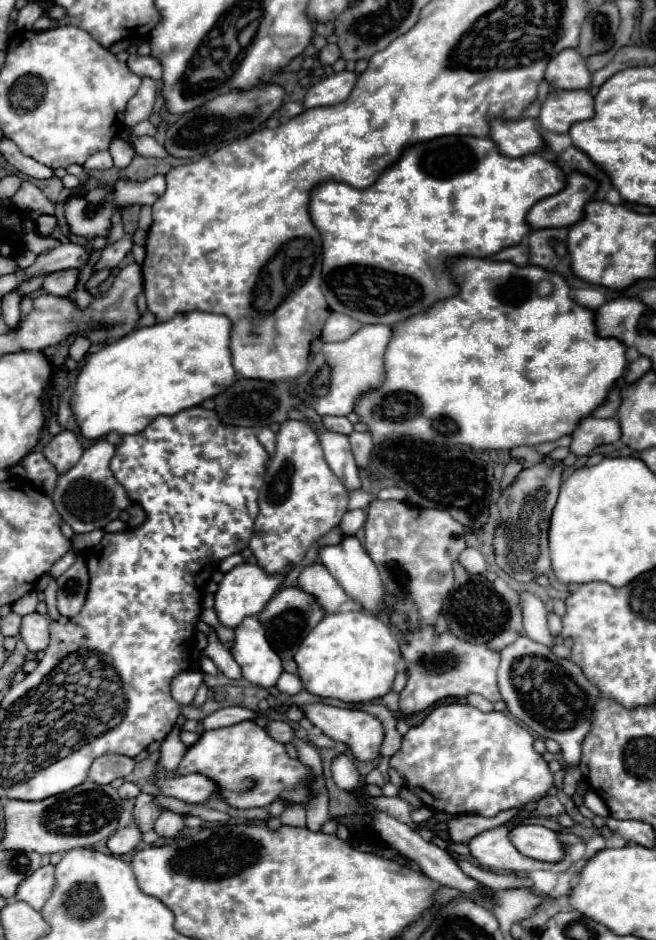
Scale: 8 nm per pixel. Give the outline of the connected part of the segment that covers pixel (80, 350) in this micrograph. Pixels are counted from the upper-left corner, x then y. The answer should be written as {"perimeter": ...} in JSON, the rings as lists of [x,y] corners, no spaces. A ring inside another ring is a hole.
{"perimeter":[[[76,337],[74,343],[72,343],[72,347],[70,347],[70,357],[72,357],[74,361],[82,361],[82,359],[88,355],[88,349],[90,349],[88,339]]]}

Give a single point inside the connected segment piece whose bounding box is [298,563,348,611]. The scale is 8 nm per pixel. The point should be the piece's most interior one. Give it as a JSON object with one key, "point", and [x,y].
{"point":[314,579]}

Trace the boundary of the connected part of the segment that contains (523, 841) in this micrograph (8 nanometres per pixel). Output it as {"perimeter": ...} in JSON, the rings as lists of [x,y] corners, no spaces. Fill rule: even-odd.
{"perimeter":[[[514,825],[508,837],[520,853],[532,859],[560,861],[564,857],[564,849],[562,843],[558,841],[558,833],[542,825]]]}

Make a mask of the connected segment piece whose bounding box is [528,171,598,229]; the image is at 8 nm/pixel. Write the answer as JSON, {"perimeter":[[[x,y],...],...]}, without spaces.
{"perimeter":[[[574,171],[568,175],[566,187],[542,201],[538,201],[530,213],[528,223],[532,229],[544,227],[570,227],[584,219],[584,207],[598,191],[598,181]]]}

